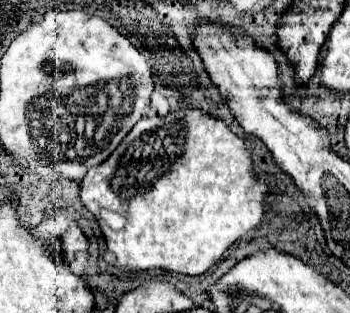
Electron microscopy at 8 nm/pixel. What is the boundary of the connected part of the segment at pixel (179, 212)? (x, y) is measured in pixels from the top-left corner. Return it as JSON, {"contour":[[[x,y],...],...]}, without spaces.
{"contour":[[[187,107],[187,109],[179,109],[175,113],[169,113],[167,117],[143,117],[141,123],[137,123],[137,127],[133,127],[133,131],[125,137],[125,143],[121,143],[121,147],[117,147],[117,151],[113,151],[113,155],[105,163],[89,169],[89,173],[81,181],[81,203],[97,219],[97,225],[105,239],[105,247],[115,257],[115,261],[113,261],[115,267],[119,267],[123,271],[163,269],[169,273],[197,277],[197,275],[207,273],[241,235],[245,235],[247,231],[257,227],[263,219],[263,213],[265,213],[263,201],[267,195],[267,187],[255,179],[255,175],[251,173],[251,165],[253,165],[253,159],[247,153],[245,141],[241,137],[237,137],[221,119],[209,117],[199,109]]]}

